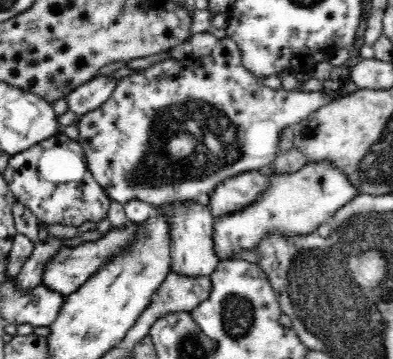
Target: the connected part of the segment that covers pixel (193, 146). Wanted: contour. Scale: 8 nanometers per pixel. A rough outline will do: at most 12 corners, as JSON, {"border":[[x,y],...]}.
{"border":[[225,37],[79,116],[111,201],[270,166],[333,100],[264,86]]}

